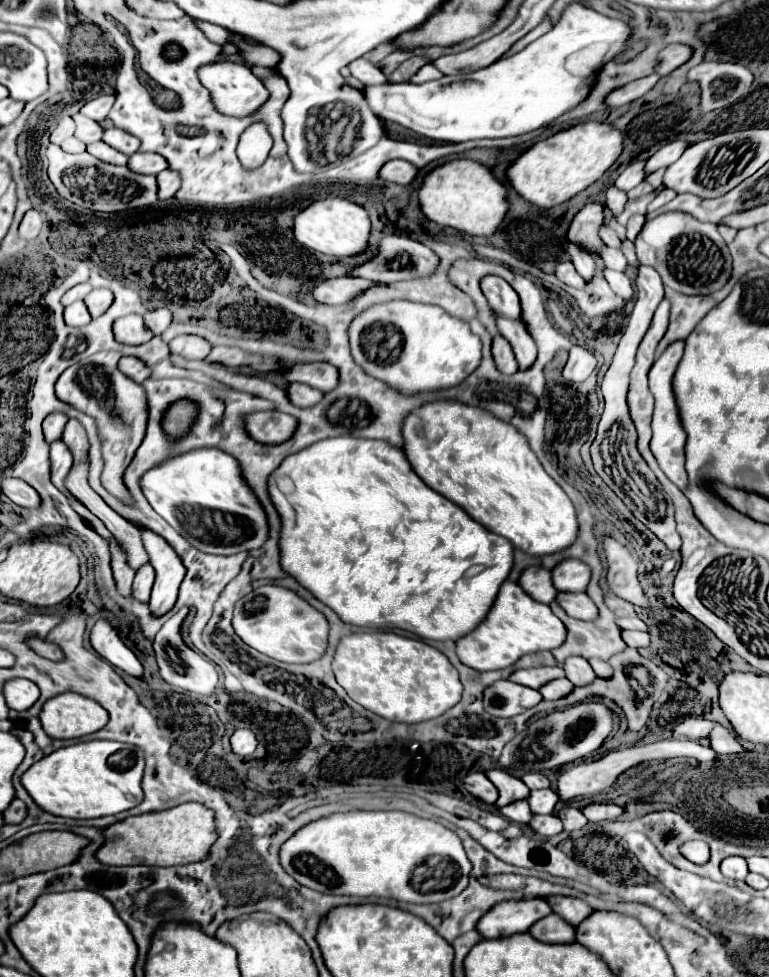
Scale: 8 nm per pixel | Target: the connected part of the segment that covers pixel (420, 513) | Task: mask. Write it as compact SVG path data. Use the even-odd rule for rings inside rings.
M333 437L333 439L317 441L311 447L287 455L281 461L281 465L269 475L267 491L281 519L281 535L279 535L281 569L289 573L301 587L305 587L317 601L331 607L341 621L351 625L371 627L371 629L403 629L425 639L457 641L465 633L473 631L485 619L501 583L509 577L509 571L513 567L513 545L507 539L491 533L481 523L473 521L461 507L439 495L437 491L429 489L421 479L417 479L403 451L399 447L391 447L385 441L357 439L357 437Z

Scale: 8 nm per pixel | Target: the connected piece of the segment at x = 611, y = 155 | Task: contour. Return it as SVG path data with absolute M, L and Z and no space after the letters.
M585 121L573 127L567 127L547 139L537 139L527 151L507 167L509 185L529 203L537 207L555 207L579 191L587 189L597 181L621 155L623 135L613 125L599 121Z

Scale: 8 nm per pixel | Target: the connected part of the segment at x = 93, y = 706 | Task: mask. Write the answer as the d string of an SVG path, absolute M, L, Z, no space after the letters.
M67 691L51 697L43 705L39 719L53 739L77 739L103 729L109 715L97 701Z

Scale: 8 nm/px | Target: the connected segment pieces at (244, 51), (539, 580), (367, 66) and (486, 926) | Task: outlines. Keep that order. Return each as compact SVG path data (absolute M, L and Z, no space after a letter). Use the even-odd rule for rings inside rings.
M233 35L231 37L231 43L235 43L239 47L239 53L253 65L253 67L267 67L267 69L273 69L279 65L281 61L281 55L265 45L249 45L243 37L239 35Z
M527 567L519 575L519 585L523 587L525 593L529 593L535 601L539 603L553 603L557 589L553 587L551 581L551 571L545 567Z
M363 57L352 61L348 65L348 68L351 69L353 77L357 77L365 85L381 85L381 83L387 83L387 77L383 75L383 71Z
M521 899L521 901L501 901L493 905L475 925L477 933L485 939L507 937L515 933L525 933L529 927L551 913L545 899Z

